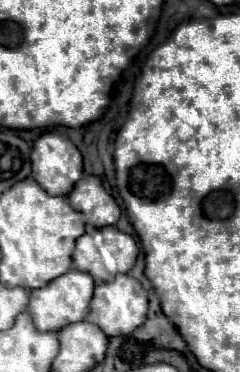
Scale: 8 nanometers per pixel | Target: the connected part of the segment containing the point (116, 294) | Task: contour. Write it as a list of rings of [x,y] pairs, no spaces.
[[[123,274],[123,276],[115,276],[113,282],[95,286],[95,294],[93,294],[91,310],[89,310],[91,318],[87,320],[103,328],[107,336],[125,336],[125,334],[131,334],[135,328],[139,328],[145,322],[147,308],[149,308],[149,300],[147,300],[147,292],[143,290],[141,282],[129,274]]]

